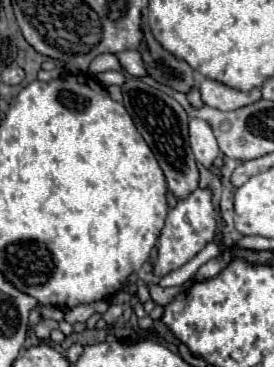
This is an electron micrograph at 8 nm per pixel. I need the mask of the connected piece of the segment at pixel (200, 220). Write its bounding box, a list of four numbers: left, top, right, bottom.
[152,188,216,276]

